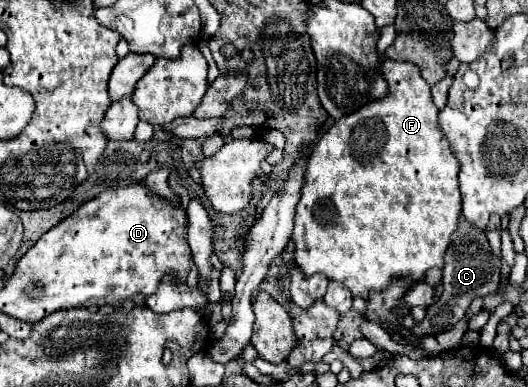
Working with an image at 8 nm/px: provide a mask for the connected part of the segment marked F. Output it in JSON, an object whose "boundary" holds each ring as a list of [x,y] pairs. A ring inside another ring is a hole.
{"boundary":[[[385,59],[381,63],[381,71],[385,73],[385,79],[389,83],[389,95],[377,101],[371,101],[369,105],[363,105],[357,109],[357,113],[351,113],[349,117],[343,117],[343,121],[335,121],[329,125],[329,129],[323,133],[323,137],[313,145],[313,151],[307,161],[307,171],[305,171],[305,183],[301,187],[301,199],[295,209],[295,227],[291,233],[291,241],[295,243],[295,265],[303,271],[305,277],[311,277],[315,273],[327,275],[327,279],[343,283],[353,297],[363,297],[365,301],[369,299],[371,291],[385,291],[393,279],[413,279],[419,281],[425,277],[427,269],[431,267],[443,267],[443,257],[445,251],[449,249],[451,235],[459,227],[459,217],[461,217],[461,193],[459,193],[459,163],[457,157],[437,121],[439,109],[433,105],[431,99],[431,89],[427,81],[421,77],[419,69],[409,63],[397,63]]]}

